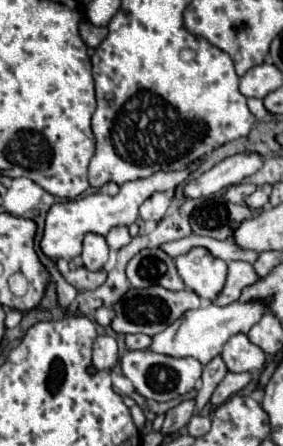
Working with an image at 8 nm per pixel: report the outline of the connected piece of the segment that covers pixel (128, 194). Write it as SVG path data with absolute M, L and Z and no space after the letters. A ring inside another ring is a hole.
M194 161L190 167L182 169L182 171L158 171L146 179L136 179L136 181L128 181L124 185L120 185L120 193L118 195L106 195L106 193L94 193L94 195L86 195L80 199L72 199L72 201L64 201L64 203L56 203L52 205L52 209L48 211L46 217L46 231L42 237L42 251L46 257L50 259L74 259L82 253L82 239L86 233L98 233L98 235L106 235L110 229L114 227L124 227L124 225L132 225L138 219L138 209L140 205L154 193L160 191L170 191L174 193L176 187L180 183L184 183L192 171L196 171L200 165L200 161Z

